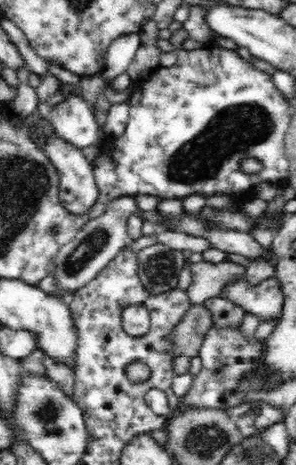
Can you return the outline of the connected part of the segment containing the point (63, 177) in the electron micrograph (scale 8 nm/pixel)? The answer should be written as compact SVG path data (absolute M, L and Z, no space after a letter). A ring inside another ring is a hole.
M55 134L44 145L44 151L58 171L59 197L62 199L63 208L76 217L88 216L90 210L96 207L100 196L92 163L84 157L81 149L66 144ZM65 191L74 194L70 202L64 201Z

